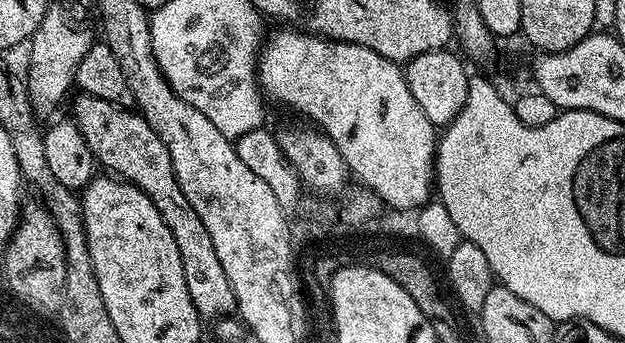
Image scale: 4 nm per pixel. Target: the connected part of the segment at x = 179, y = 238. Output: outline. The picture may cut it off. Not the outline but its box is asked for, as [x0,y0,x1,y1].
[71,93,237,320]

